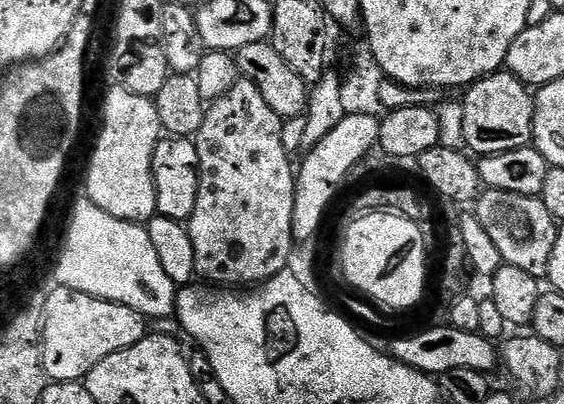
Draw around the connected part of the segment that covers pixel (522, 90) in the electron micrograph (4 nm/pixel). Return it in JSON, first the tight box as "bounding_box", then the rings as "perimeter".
{"bounding_box":[463,70,534,157],"perimeter":[[[498,70],[491,76],[469,85],[463,97],[463,134],[465,148],[478,157],[519,150],[533,144],[534,93],[519,78],[507,70]]]}

